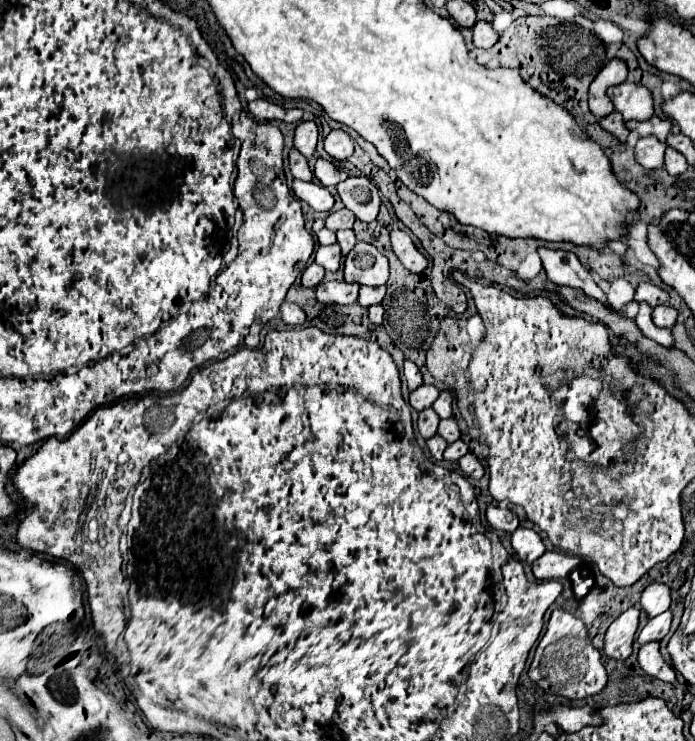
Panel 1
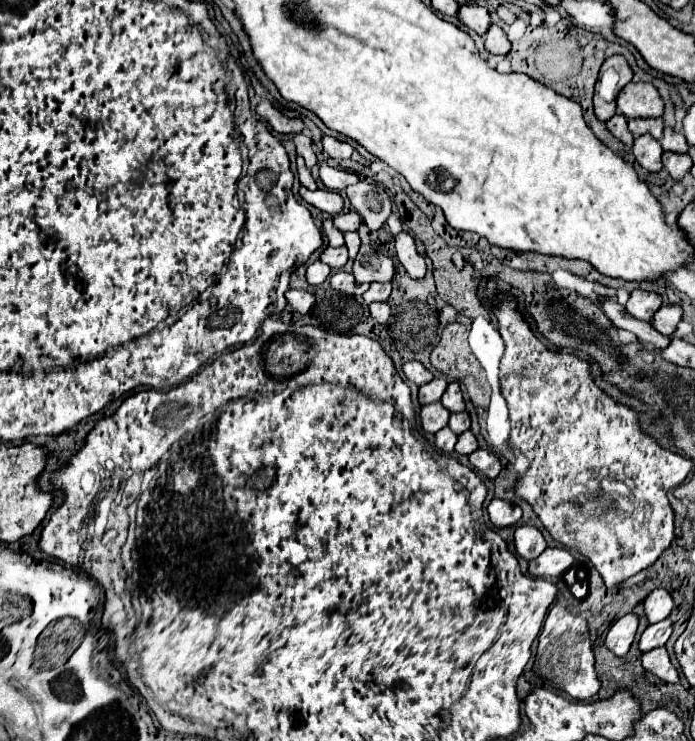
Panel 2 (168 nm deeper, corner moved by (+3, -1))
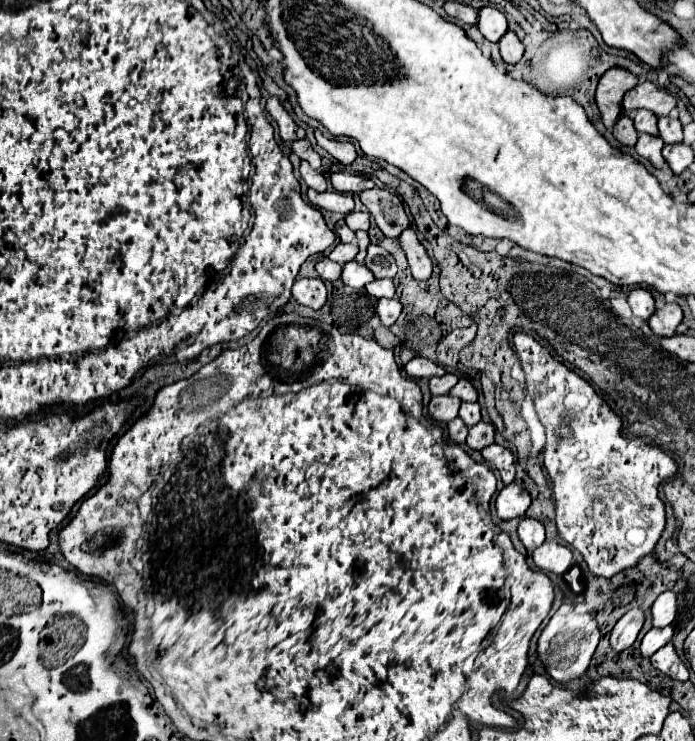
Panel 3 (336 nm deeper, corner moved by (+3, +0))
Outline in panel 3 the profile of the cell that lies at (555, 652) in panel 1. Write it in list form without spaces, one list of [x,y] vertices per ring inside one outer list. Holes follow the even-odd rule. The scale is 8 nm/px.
[[[561,604],[559,610],[551,616],[549,624],[545,626],[545,630],[539,638],[537,654],[539,654],[539,660],[543,662],[547,674],[555,682],[565,684],[569,680],[585,676],[599,638],[601,638],[601,634],[599,634],[595,618],[591,614],[577,614],[577,610],[571,604]]]

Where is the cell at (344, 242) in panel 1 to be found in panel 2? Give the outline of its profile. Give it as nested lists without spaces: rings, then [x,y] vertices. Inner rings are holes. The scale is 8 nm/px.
[[[345,233],[345,245],[349,249],[349,259],[355,259],[359,253],[359,245],[361,245],[359,233]]]

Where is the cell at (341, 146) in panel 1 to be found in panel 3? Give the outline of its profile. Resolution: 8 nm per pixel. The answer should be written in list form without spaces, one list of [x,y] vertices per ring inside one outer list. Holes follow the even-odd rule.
[[[315,130],[315,138],[317,138],[317,144],[327,150],[333,158],[337,158],[341,164],[351,164],[357,156],[355,152],[355,146],[349,142],[349,140],[335,140],[335,138],[327,138],[323,136],[319,130]]]

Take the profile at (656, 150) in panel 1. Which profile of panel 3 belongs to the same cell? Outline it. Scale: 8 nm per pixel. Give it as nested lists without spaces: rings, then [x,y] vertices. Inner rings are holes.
[[[641,134],[637,144],[635,144],[635,152],[649,160],[655,168],[663,168],[665,160],[661,156],[661,148],[663,148],[663,140],[659,136],[649,136],[649,134]]]

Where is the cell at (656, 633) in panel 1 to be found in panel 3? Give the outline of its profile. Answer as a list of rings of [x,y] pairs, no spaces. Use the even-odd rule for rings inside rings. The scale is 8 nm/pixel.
[[[665,626],[665,628],[651,628],[643,640],[641,640],[641,654],[643,656],[653,656],[661,646],[669,644],[671,642],[671,636],[673,636],[673,628],[671,626]]]

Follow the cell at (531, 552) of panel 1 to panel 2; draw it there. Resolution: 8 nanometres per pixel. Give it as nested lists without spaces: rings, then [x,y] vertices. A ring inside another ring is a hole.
[[[521,525],[515,529],[515,551],[523,559],[527,559],[527,561],[537,559],[545,551],[545,547],[547,547],[545,537],[541,535],[541,531],[537,527]]]

